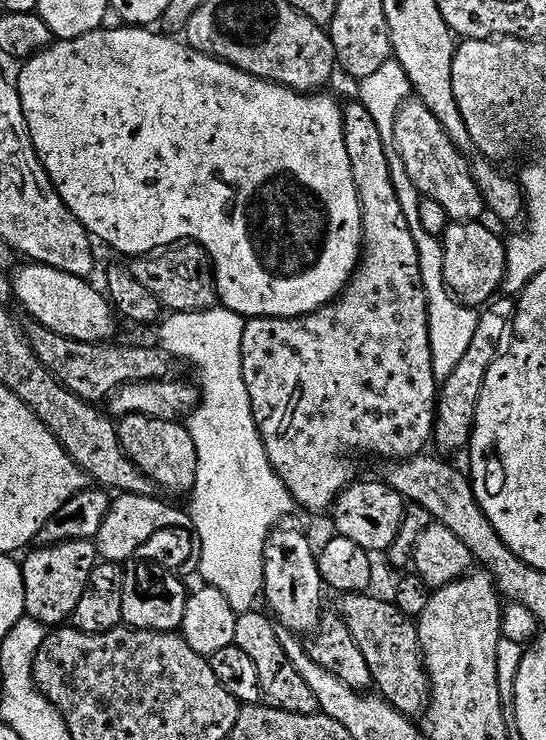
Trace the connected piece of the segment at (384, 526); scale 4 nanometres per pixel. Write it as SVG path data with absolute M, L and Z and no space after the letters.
M364 480L361 484L349 483L336 498L336 529L339 535L350 538L359 548L369 554L387 553L396 543L400 527L404 521L406 500L387 482Z

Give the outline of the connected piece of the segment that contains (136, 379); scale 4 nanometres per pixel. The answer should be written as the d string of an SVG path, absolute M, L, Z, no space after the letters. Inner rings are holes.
M33 327L30 343L36 357L44 363L58 377L61 384L65 384L72 392L77 392L85 400L100 402L118 388L128 383L151 383L167 381L173 374L173 361L165 353L153 348L122 348L115 356L112 352L103 352L103 347L96 346L93 352L87 352L83 343L70 340L48 331L47 328Z

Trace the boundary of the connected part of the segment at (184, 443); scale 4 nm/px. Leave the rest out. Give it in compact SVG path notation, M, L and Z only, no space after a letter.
M126 416L119 421L119 438L128 456L155 485L191 489L196 483L196 447L183 423L159 416Z

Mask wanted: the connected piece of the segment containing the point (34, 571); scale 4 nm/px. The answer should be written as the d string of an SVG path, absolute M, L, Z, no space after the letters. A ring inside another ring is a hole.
M61 540L59 544L37 547L37 552L27 553L28 561L23 561L24 585L26 586L26 613L45 626L60 624L76 611L78 602L82 602L82 594L88 589L90 574L96 569L98 553L95 543L89 540Z

